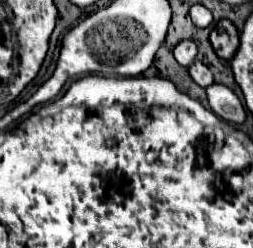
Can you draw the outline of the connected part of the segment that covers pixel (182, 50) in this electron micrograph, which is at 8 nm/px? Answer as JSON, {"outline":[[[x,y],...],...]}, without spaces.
{"outline":[[[182,41],[174,49],[174,57],[182,67],[190,67],[198,55],[198,47],[194,41]]]}

